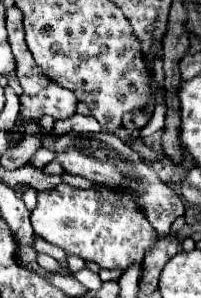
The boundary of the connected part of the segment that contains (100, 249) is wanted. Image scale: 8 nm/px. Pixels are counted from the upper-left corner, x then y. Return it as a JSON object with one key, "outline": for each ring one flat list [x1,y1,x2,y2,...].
{"outline":[[61,183,55,189,41,191,37,207,31,213,31,223,35,235,47,243,61,247,67,255,77,255,87,263,93,261,101,269,127,271,129,265,143,263,143,255,147,255,149,247,159,239,157,231,147,223,139,203,131,199,131,191,111,191,103,185,75,189]]}

